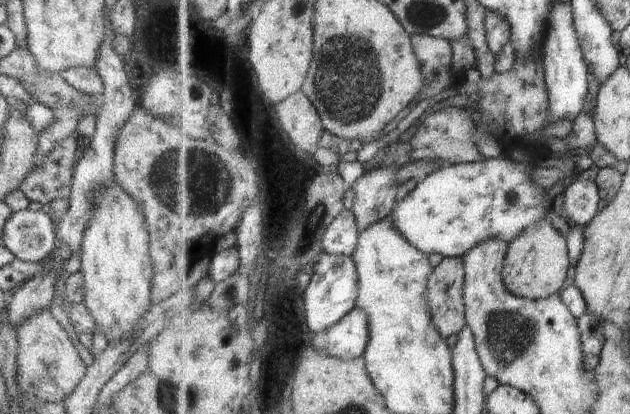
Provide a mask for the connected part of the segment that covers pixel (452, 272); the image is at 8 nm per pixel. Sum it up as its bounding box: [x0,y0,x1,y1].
[429,257,467,338]

